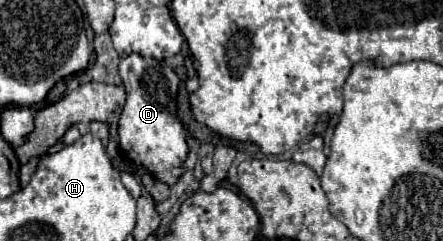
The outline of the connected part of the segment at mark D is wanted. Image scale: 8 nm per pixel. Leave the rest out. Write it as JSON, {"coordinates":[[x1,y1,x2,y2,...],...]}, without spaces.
{"coordinates":[[130,53,120,59,118,75,126,89,126,103,118,121,120,147,124,155,150,169,156,179,174,185,182,175,182,163,188,155,186,131,176,115,176,95,180,79,166,63,154,57,142,57,140,53]]}

